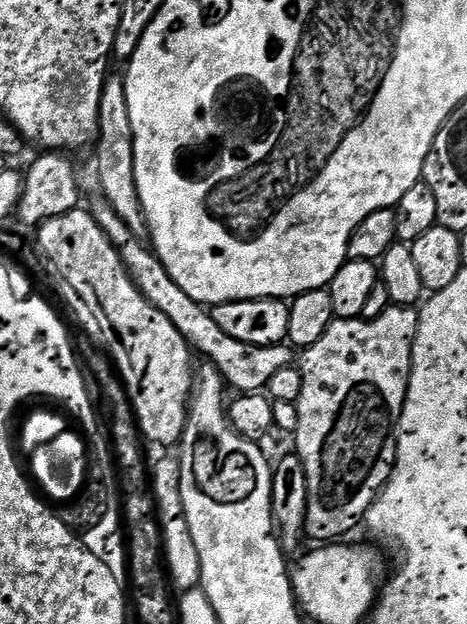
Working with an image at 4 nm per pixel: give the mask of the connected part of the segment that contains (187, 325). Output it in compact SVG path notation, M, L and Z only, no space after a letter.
M101 204L97 210L94 210L94 217L102 228L102 232L106 232L108 239L118 247L120 259L127 268L128 275L132 277L134 284L142 292L142 296L146 296L146 300L150 300L150 304L154 304L154 308L158 308L158 312L162 312L162 316L166 316L166 320L170 320L170 324L174 324L174 328L178 328L180 335L186 339L189 347L197 355L205 354L208 357L205 359L216 367L216 371L224 377L225 383L231 389L233 386L236 392L246 394L263 391L270 384L270 380L274 380L274 376L278 372L282 372L282 368L293 365L292 353L294 350L291 345L242 344L242 340L234 340L234 336L226 336L226 332L222 332L222 328L218 328L218 324L214 324L209 307L190 300L190 296L186 296L186 292L182 292L182 288L178 288L178 284L174 284L170 272L166 272L166 268L155 253L145 243L145 247L140 243L143 241L133 235L132 229L124 223L122 216L118 216L112 211L111 206Z

